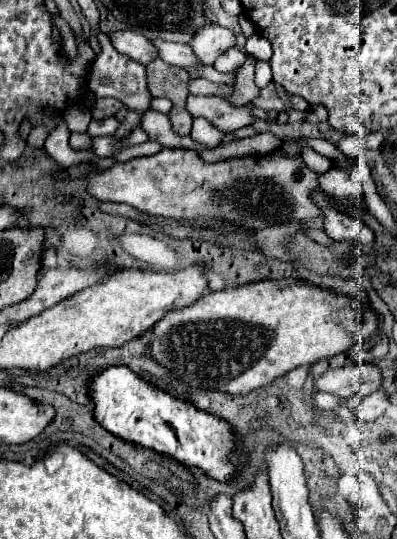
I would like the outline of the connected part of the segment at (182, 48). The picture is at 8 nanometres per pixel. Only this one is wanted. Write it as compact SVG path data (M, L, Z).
M154 40L154 46L160 52L160 58L172 66L184 68L184 70L192 70L194 66L200 66L200 60L196 58L196 54L192 54L192 48L188 44L174 44L174 42L162 42L162 40Z

